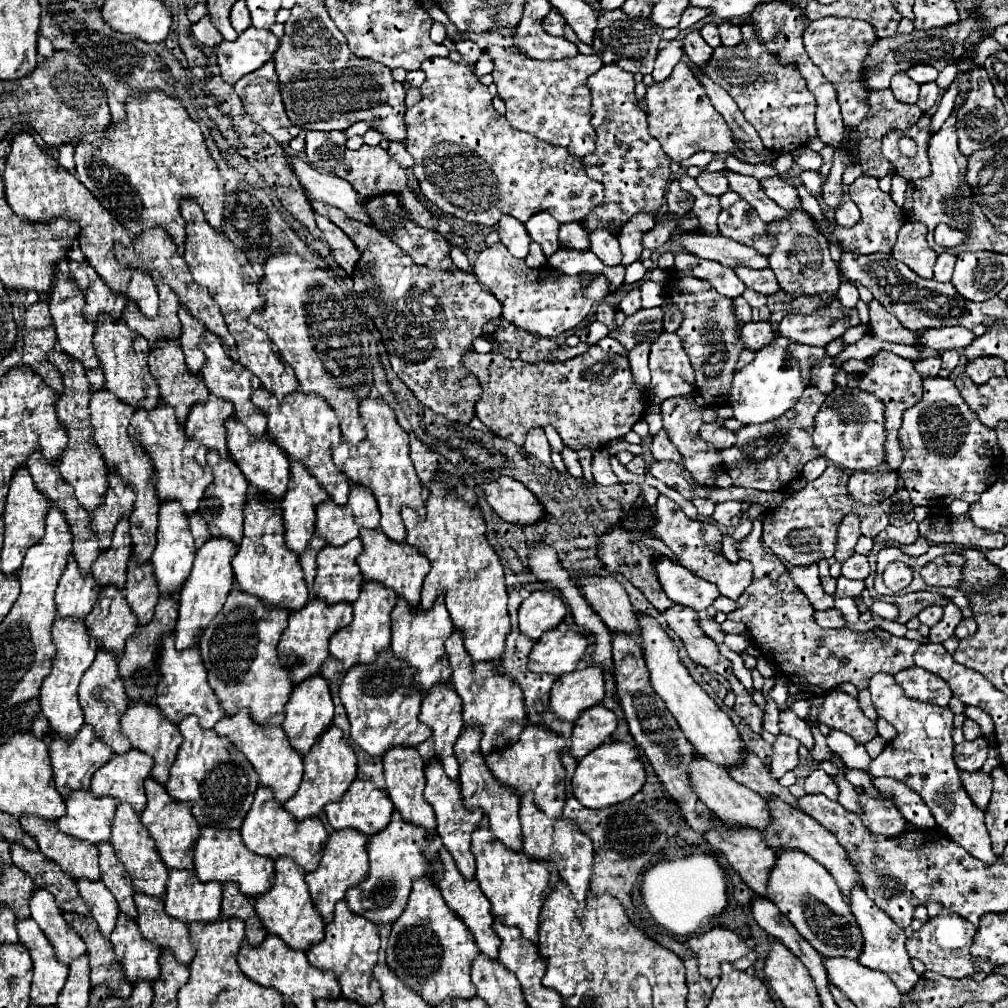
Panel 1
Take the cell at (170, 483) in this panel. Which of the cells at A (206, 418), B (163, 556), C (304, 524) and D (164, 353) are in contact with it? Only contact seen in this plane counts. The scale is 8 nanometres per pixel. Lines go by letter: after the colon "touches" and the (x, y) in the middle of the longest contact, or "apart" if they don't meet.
A: touches (192, 438)
B: touches (179, 504)
C: apart
D: touches (174, 411)

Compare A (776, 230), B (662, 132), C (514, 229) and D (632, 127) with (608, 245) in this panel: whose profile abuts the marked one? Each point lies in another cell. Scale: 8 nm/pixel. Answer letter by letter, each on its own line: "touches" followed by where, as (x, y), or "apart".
A: apart
B: apart
C: apart
D: touches (604, 228)

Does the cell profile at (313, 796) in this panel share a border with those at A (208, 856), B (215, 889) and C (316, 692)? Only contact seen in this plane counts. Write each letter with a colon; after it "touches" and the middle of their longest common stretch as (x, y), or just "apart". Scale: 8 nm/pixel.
A: apart
B: apart
C: touches (317, 738)

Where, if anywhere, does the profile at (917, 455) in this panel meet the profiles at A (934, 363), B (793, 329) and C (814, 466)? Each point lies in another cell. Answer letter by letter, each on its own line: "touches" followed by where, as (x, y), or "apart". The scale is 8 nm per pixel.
A: touches (929, 375)
B: apart
C: apart

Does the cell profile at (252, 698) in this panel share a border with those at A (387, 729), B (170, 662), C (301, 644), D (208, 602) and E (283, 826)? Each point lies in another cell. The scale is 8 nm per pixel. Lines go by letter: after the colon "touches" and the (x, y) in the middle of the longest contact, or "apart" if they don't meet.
A: apart
B: touches (208, 682)
C: touches (278, 654)
D: touches (215, 615)
E: apart

